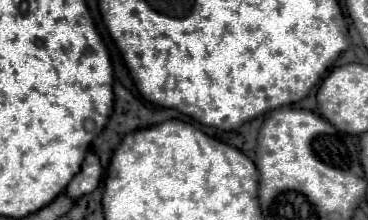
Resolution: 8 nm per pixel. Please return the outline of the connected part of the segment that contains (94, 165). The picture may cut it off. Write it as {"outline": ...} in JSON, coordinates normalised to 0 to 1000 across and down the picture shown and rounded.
{"outline":[[[242,691],[226,727],[226,755],[220,755],[220,782],[188,827],[177,882],[198,909],[253,873],[264,845],[269,845],[269,818],[274,818],[274,791],[280,791],[280,755],[274,755],[274,727],[264,700]]]}

